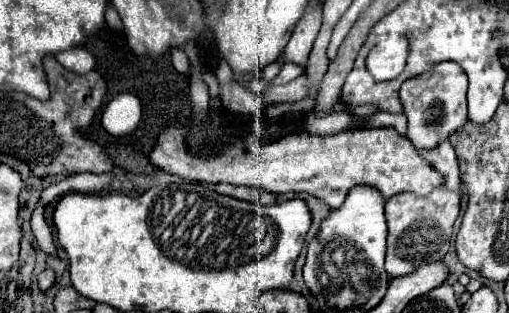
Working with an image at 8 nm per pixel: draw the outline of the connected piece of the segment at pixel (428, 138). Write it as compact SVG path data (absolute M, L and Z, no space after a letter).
M439 63L423 75L407 79L401 85L399 99L409 119L409 139L415 147L433 149L467 123L467 75L457 63Z

